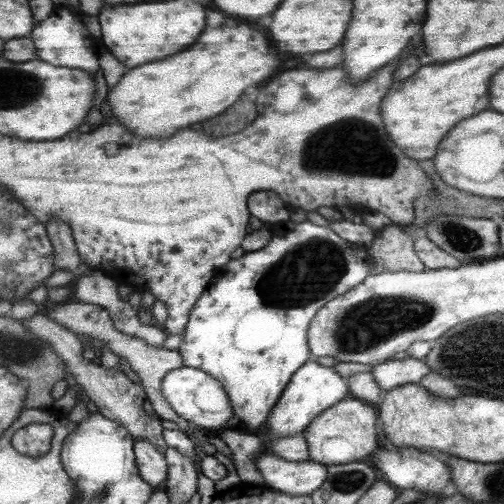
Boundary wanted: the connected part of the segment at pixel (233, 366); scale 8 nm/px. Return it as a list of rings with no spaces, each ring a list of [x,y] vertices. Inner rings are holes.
[[[291,220],[282,223],[276,223],[272,225],[272,238],[268,241],[268,244],[260,250],[254,252],[245,252],[241,258],[230,262],[225,265],[220,272],[209,283],[209,287],[202,294],[200,301],[192,308],[193,312],[189,316],[189,325],[186,326],[183,333],[184,339],[178,347],[178,352],[182,356],[182,364],[184,366],[194,367],[198,370],[206,371],[206,374],[213,375],[218,382],[222,383],[225,388],[234,410],[238,410],[235,414],[238,414],[238,418],[242,420],[242,426],[244,428],[238,428],[242,434],[254,434],[266,424],[269,420],[269,416],[272,413],[273,406],[276,405],[284,394],[286,385],[293,378],[293,374],[306,364],[306,361],[312,360],[312,351],[309,348],[309,327],[313,323],[313,318],[317,316],[321,308],[334,298],[341,297],[342,294],[349,293],[351,289],[357,288],[364,282],[364,278],[368,277],[370,272],[370,256],[364,247],[348,242],[343,239],[330,227],[318,226],[312,222],[304,221],[300,223],[294,223]]]

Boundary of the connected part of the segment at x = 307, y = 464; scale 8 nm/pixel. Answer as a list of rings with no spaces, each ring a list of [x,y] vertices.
[[[276,456],[256,458],[264,485],[287,495],[304,496],[316,492],[328,477],[328,467],[314,461],[290,461]]]

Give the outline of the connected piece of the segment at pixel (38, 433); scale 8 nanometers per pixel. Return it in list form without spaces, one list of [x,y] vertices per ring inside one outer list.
[[[52,423],[30,424],[15,434],[13,445],[22,454],[38,458],[49,454],[53,449],[54,439],[55,428]]]

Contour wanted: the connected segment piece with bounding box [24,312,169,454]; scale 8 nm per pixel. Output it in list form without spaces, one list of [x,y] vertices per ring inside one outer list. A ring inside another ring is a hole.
[[[39,312],[31,319],[24,321],[24,324],[30,333],[40,336],[42,340],[52,344],[52,348],[68,364],[68,373],[73,374],[86,392],[86,395],[90,397],[91,402],[98,405],[99,412],[104,413],[108,418],[114,419],[116,422],[122,423],[138,441],[154,443],[158,450],[166,454],[166,449],[169,446],[166,444],[164,437],[164,421],[157,414],[157,411],[153,409],[153,405],[149,402],[142,385],[131,381],[119,368],[110,369],[103,365],[94,364],[89,353],[85,350],[84,344],[80,343],[78,334],[51,320],[47,314]]]

